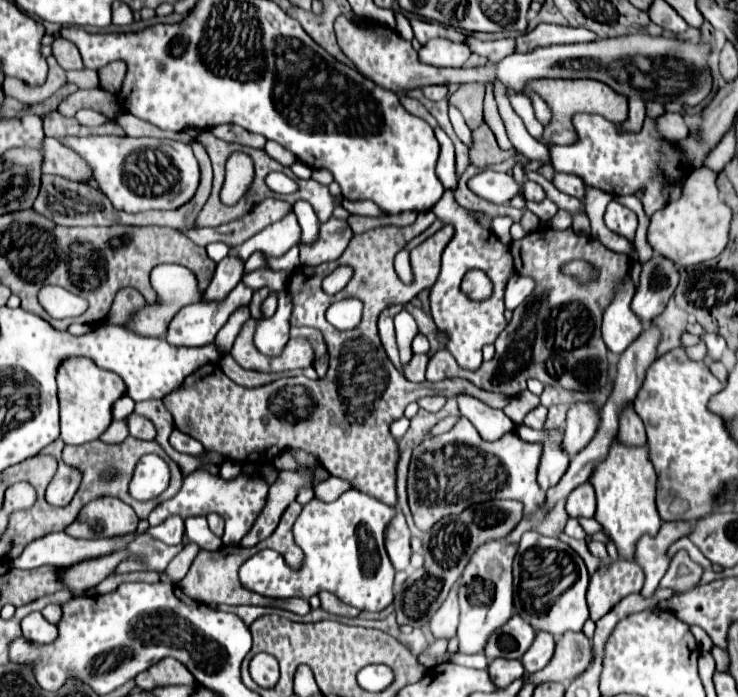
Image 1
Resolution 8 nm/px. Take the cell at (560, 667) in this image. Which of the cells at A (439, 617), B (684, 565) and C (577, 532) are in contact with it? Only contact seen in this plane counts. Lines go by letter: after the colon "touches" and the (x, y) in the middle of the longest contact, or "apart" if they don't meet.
A: apart
B: apart
C: apart

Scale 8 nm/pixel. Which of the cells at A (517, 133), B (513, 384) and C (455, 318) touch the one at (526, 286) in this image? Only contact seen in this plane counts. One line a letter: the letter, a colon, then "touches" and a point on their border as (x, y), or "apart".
A: apart
B: touches (532, 290)
C: touches (504, 291)

